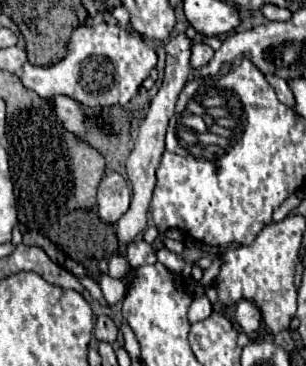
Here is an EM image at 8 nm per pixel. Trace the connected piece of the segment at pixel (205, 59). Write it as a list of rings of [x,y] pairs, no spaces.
[[[195,43],[195,45],[191,47],[191,65],[193,65],[195,69],[207,65],[207,63],[211,61],[213,53],[215,53],[215,51],[213,51],[209,45],[205,45],[205,43]]]

